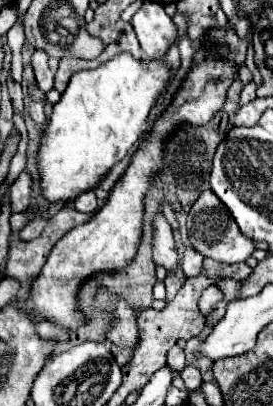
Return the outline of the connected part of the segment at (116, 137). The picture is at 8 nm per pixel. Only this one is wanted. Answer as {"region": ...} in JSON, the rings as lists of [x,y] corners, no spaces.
{"region":[[[119,53],[113,59],[101,63],[95,69],[79,71],[71,77],[65,93],[59,103],[53,107],[49,119],[49,129],[39,147],[39,169],[41,169],[41,187],[47,201],[75,201],[75,197],[87,189],[95,189],[97,181],[121,161],[131,147],[135,147],[145,129],[145,121],[161,93],[165,91],[171,79],[173,67],[165,59],[135,59],[133,55]]]}

